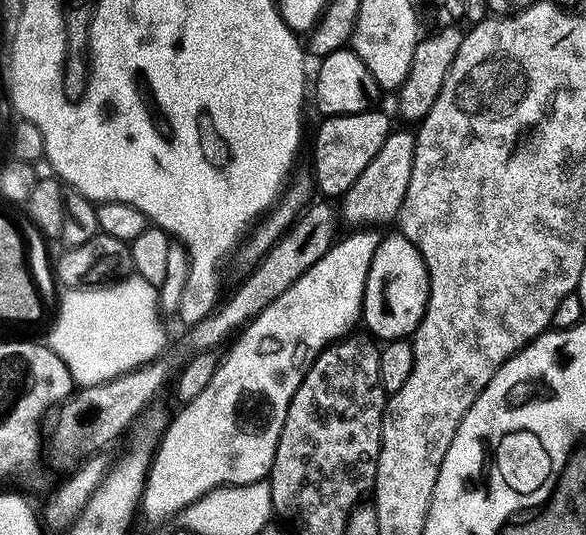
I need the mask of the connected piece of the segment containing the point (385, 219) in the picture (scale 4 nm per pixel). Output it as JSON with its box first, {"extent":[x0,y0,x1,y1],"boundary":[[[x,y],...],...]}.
{"extent":[341,132,417,227],"boundary":[[[392,132],[391,138],[381,147],[377,159],[369,163],[365,175],[353,183],[347,194],[341,199],[341,217],[351,227],[379,227],[387,225],[398,218],[401,207],[405,203],[405,195],[409,195],[409,179],[413,179],[413,163],[417,155],[417,137],[414,132]]]}

